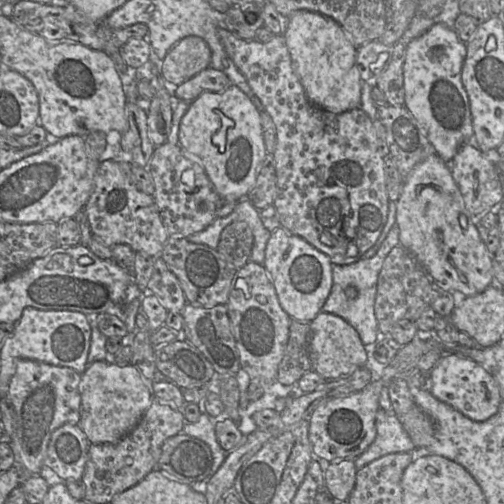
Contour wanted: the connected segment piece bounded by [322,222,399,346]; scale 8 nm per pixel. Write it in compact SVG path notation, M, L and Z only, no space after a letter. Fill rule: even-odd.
M395 222L386 239L372 258L361 258L348 265L333 265L332 288L322 311L343 318L358 333L363 345L374 343L378 337L378 321L375 315L375 300L378 276L389 252L399 245L399 226Z

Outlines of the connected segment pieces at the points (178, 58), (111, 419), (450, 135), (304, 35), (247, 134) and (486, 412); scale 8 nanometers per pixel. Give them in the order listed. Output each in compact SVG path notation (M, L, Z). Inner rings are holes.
M187 36L172 46L163 59L160 76L168 85L179 86L209 67L211 50L200 37Z
M102 360L89 364L81 375L80 428L91 444L113 444L127 436L150 407L153 395L139 370L129 364L120 366Z
M437 23L433 25L430 29L428 29L421 36L413 39L406 47L405 47L405 60L403 64L403 85L405 92L405 107L410 111L410 113L414 116L414 118L419 122L420 125L425 129L425 134L429 141L432 143L436 154L446 163L451 162L455 154L458 150L468 142L473 142L473 125L472 125L472 116L470 111L470 104L467 92L462 83L462 68L467 55L467 47L466 43L462 42L456 31L454 29L448 28L445 24Z
M297 10L289 15L283 35L294 72L310 102L336 114L361 106L362 80L355 64L357 48L336 21L317 12Z
M235 85L223 92L203 92L190 102L180 121L178 145L198 157L221 197L241 200L254 186L267 151L261 117L249 97Z
M443 355L435 368L430 371L431 394L441 402L453 407L473 421L485 421L495 415L501 403L498 385L494 378L476 361L463 355Z

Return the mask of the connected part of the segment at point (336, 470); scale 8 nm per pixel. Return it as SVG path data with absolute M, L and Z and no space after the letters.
M343 459L329 464L324 472L329 495L336 502L346 501L356 482L357 469L352 459Z

